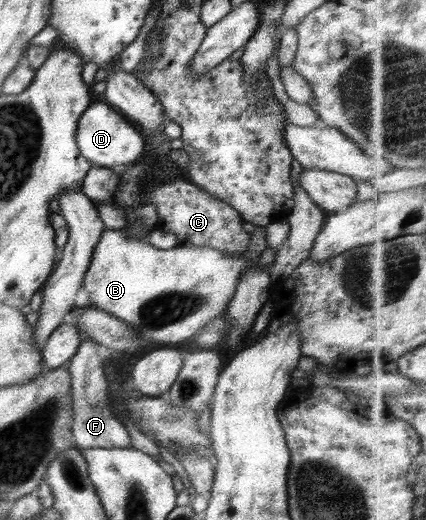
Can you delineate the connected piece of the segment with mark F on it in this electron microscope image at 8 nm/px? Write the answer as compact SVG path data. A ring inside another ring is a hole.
M79 331L82 343L78 345L74 357L70 358L68 371L71 374L74 422L71 428L76 447L128 448L132 446L130 434L121 419L115 414L108 398L108 378L104 372L104 359L98 354L98 343L90 335Z

